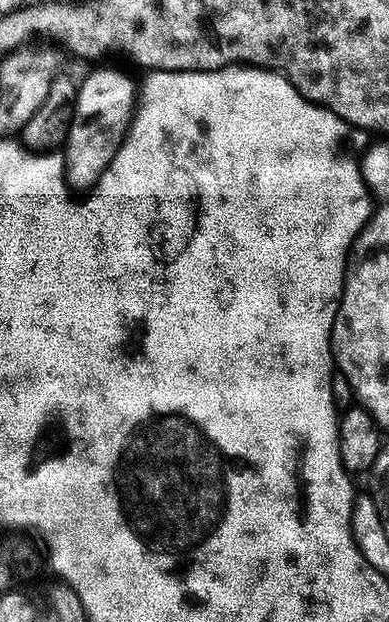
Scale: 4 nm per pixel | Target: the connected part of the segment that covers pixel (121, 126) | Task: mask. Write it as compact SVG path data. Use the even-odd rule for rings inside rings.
M100 66L78 82L74 120L68 129L62 147L64 169L69 187L91 188L100 174L114 160L118 148L124 143L128 129L132 127L132 115L138 105L138 82L124 70L112 66Z

